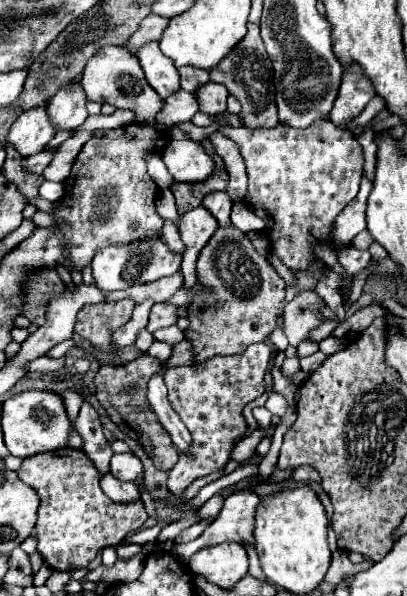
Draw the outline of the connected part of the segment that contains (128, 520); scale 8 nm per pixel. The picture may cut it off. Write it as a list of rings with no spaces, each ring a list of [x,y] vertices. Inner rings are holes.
[[[60,448],[48,454],[24,458],[18,476],[40,496],[36,536],[44,562],[54,570],[74,570],[88,566],[94,556],[110,546],[120,544],[130,532],[136,532],[148,518],[142,502],[112,502],[100,490],[100,472],[82,450]]]

